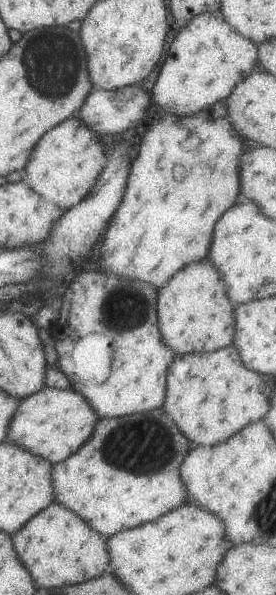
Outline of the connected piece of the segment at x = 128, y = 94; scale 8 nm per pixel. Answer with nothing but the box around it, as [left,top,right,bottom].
[77,84,150,137]

